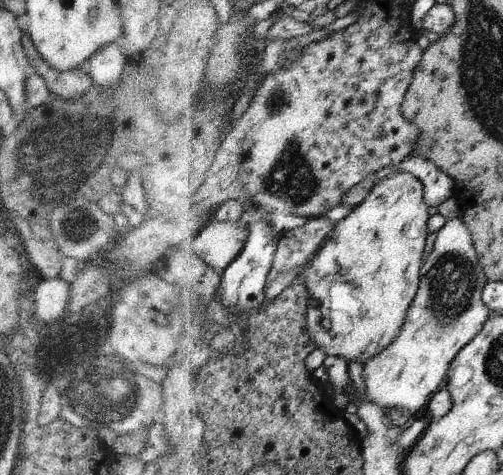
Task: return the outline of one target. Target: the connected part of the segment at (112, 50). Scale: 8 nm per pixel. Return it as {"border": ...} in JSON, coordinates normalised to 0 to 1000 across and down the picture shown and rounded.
{"border":[[[221,88],[193,105],[177,126],[165,135],[189,181],[227,185],[229,168],[243,166],[252,122],[239,91]]]}

